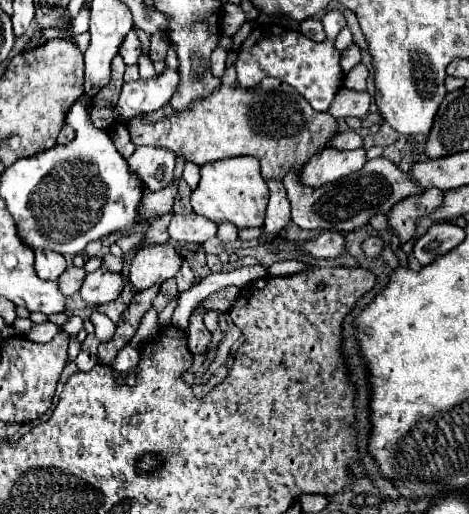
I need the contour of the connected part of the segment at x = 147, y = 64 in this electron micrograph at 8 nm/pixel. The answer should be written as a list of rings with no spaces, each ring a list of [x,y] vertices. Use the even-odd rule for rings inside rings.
[[[143,52],[143,54],[139,56],[137,66],[139,66],[139,76],[141,76],[141,78],[151,78],[151,76],[155,76],[155,68],[153,68],[153,62],[151,62],[151,58],[149,58],[147,52]]]

